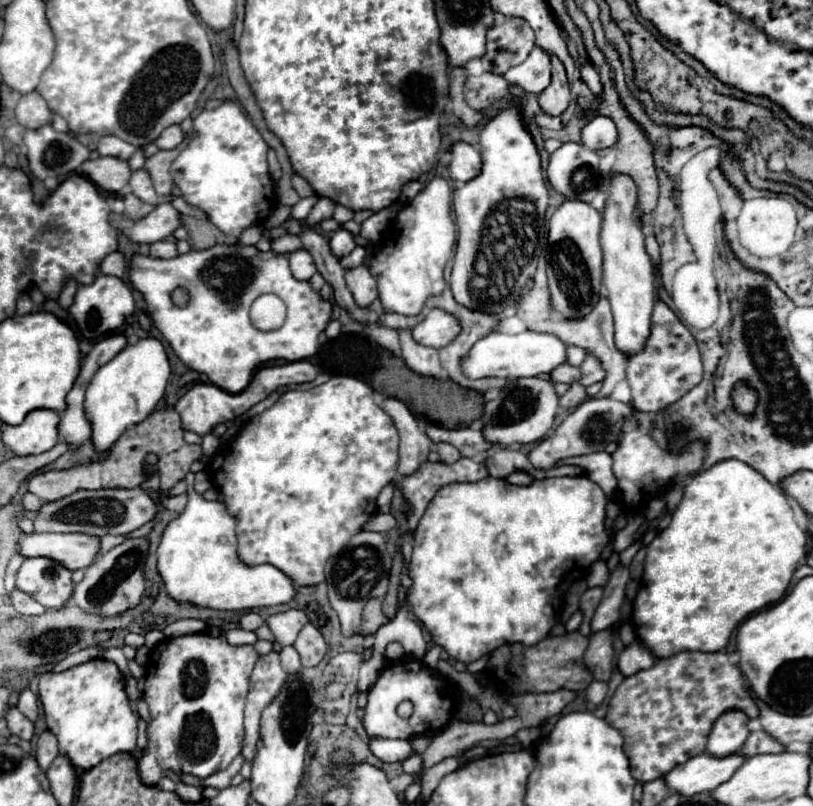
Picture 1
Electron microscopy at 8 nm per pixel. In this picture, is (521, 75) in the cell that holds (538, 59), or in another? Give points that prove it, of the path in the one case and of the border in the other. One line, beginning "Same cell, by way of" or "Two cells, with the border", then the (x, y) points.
Same cell, by way of (527, 65)

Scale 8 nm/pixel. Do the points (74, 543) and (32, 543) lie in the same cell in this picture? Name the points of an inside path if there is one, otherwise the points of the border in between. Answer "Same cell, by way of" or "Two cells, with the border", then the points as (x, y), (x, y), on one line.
Same cell, by way of (53, 545)

